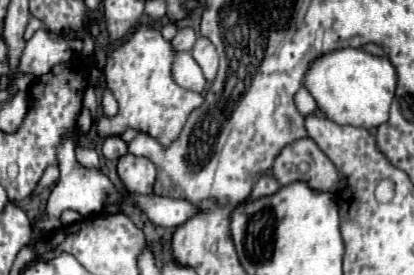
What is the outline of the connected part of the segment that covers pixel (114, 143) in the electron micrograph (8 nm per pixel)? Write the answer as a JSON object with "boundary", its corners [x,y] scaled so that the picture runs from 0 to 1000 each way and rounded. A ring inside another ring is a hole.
{"boundary":[[[266,495],[266,502],[256,502],[251,524],[246,524],[246,560],[251,560],[251,575],[261,575],[261,582],[285,582],[285,575],[300,567],[304,553],[309,553],[309,524],[300,524],[300,516],[290,509],[290,495]]]}

